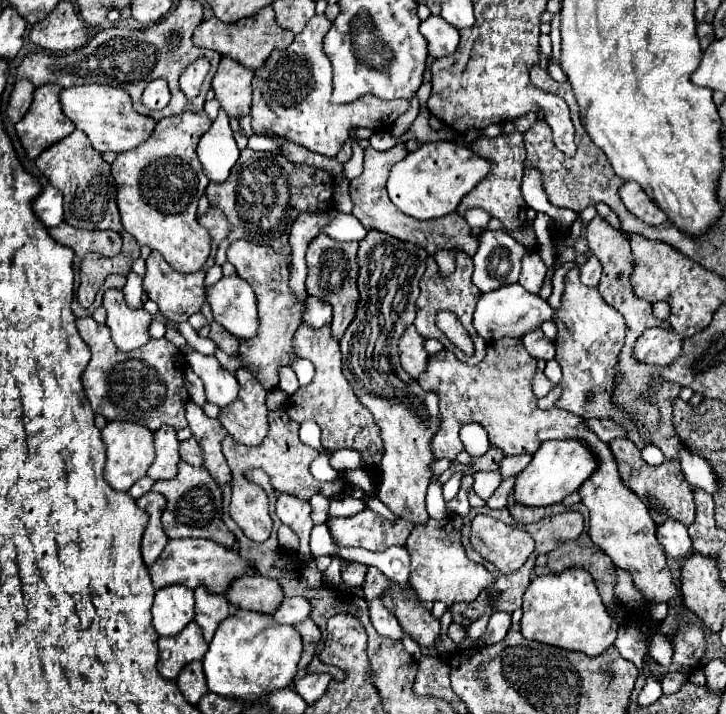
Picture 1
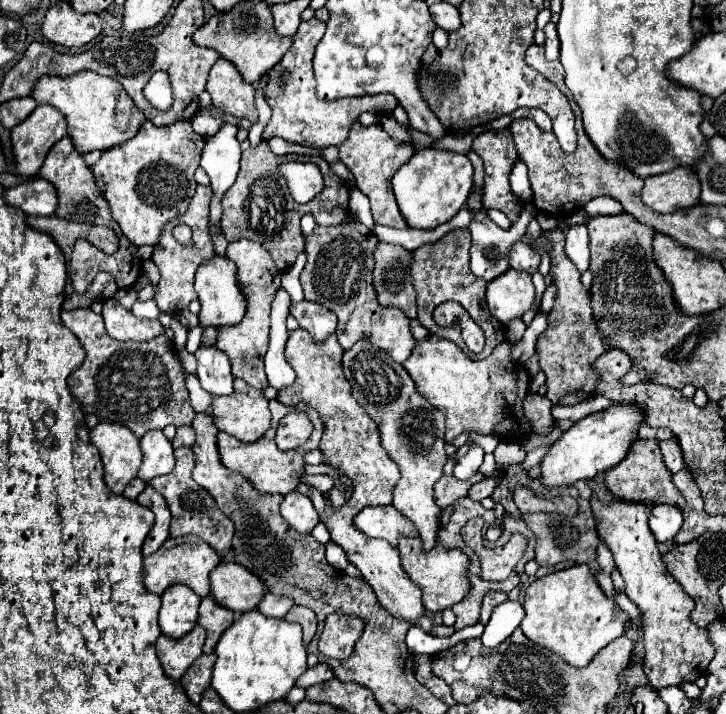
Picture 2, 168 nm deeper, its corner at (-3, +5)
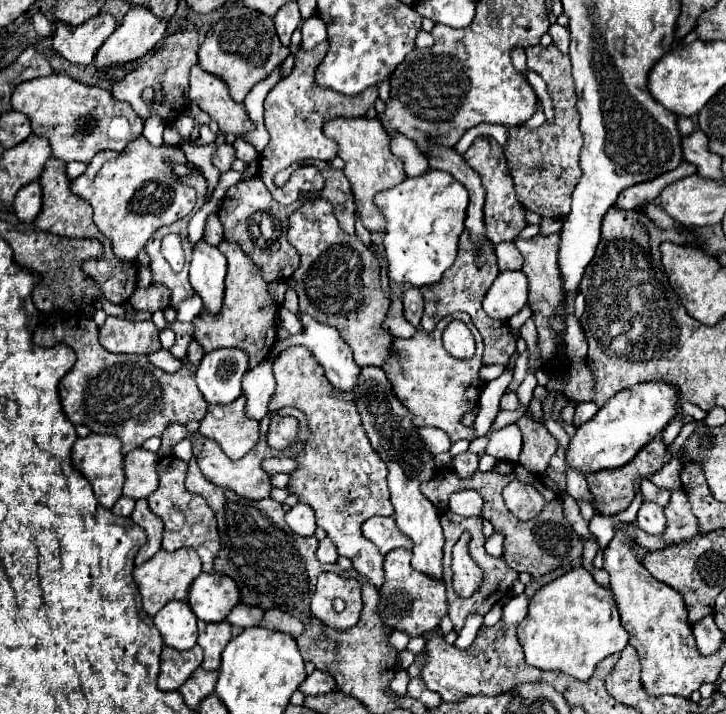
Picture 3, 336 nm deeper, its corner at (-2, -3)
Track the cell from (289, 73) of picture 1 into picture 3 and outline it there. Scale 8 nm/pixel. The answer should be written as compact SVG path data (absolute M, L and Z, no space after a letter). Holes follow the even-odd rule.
M320 42L310 52L298 50L296 68L292 70L292 74L282 78L264 100L264 126L270 134L270 142L260 152L258 176L270 192L274 190L274 174L288 168L290 164L304 160L330 162L336 156L336 142L326 138L322 132L326 120L336 116L366 116L366 110L374 106L378 98L376 88L366 88L366 92L360 92L358 96L342 96L340 92L330 92L330 88L318 88L318 84L314 84L314 72L318 64L324 60L326 48L328 42Z

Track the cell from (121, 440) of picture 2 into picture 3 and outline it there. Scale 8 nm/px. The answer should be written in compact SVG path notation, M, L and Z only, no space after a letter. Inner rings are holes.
M88 434L86 438L78 438L72 446L72 464L92 484L96 500L110 510L122 496L124 486L124 458L120 452L120 440L104 434Z

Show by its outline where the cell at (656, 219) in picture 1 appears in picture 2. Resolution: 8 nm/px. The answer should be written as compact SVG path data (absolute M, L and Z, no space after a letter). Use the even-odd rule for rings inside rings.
M675 168L667 174L645 178L641 200L655 212L669 214L699 204L699 192L699 178L685 168Z

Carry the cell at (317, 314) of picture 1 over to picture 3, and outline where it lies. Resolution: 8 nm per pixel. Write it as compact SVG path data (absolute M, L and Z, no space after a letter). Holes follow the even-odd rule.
M302 314L300 320L302 320L302 326L304 326L304 332L302 332L302 334L291 335L290 338L285 340L276 341L271 350L272 355L278 356L283 350L288 348L288 346L306 346L306 348L314 354L314 358L322 364L322 368L324 368L326 378L330 380L330 384L332 384L336 390L340 390L340 392L350 392L350 390L354 388L354 384L358 382L358 372L360 372L360 366L354 364L350 346L342 340L342 336L338 334L336 328L326 326L326 324L320 324L320 322L316 322L314 318L310 318L308 314Z

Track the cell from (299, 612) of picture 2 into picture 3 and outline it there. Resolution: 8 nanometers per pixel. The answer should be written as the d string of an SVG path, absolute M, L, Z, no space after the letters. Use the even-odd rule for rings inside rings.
M276 608L264 612L264 618L262 618L260 626L270 628L270 630L278 630L278 632L286 632L286 634L290 634L294 638L298 638L302 634L302 630L304 630L304 624L298 618L288 616L286 612L276 610Z

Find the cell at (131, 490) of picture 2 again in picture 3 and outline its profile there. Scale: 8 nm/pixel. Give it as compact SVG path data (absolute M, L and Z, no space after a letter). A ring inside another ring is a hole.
M122 496L122 498L114 504L114 508L112 508L112 512L114 512L116 516L130 516L132 510L134 510L134 500L130 500L130 498L126 498L126 496Z

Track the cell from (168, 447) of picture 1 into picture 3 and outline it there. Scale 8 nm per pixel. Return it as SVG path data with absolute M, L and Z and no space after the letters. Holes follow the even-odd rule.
M136 448L134 452L128 452L124 456L124 474L126 474L126 482L122 490L124 496L132 500L140 500L140 498L148 498L158 488L156 460L158 456L144 448Z

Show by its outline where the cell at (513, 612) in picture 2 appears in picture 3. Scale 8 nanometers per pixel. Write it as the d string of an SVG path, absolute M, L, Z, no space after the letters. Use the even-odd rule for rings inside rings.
M526 594L512 596L510 602L504 606L502 622L504 622L506 626L520 624L520 622L526 618L526 612L528 612L528 596L526 596Z

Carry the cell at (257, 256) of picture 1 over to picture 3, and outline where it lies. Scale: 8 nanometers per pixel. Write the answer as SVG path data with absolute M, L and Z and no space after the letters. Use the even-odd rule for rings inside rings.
M222 240L218 250L228 260L228 274L226 274L226 290L224 290L224 304L218 316L210 316L206 308L192 320L194 324L194 340L204 348L204 352L212 352L218 348L242 348L250 354L250 368L258 366L276 342L276 312L278 304L268 294L266 282L262 280L260 268L246 256L238 244Z

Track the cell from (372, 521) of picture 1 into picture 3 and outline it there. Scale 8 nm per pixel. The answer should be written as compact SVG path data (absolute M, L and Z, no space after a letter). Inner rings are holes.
M384 516L368 518L362 526L362 532L368 540L376 544L380 554L388 554L390 550L396 550L396 548L412 550L412 540L398 530L392 516L390 518L384 518Z

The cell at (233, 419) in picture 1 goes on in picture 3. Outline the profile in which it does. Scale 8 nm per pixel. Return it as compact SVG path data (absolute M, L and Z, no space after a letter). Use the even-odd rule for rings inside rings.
M240 396L226 406L208 406L204 420L200 422L200 434L220 444L222 452L230 460L242 458L258 442L260 428L256 420L244 414L246 398Z

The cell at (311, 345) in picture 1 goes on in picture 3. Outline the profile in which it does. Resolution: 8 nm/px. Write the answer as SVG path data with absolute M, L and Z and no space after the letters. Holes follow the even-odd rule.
M302 346L286 348L274 360L274 378L276 378L276 392L270 398L268 412L274 414L282 406L296 406L298 410L304 412L308 428L310 428L310 438L304 442L304 450L296 456L298 468L294 472L290 472L290 482L288 482L286 490L290 494L296 494L300 502L306 502L314 508L318 526L326 530L328 538L336 544L338 554L348 556L352 560L354 570L358 570L376 588L380 588L382 580L384 580L384 568L382 568L384 556L378 554L378 548L362 536L360 526L364 524L366 518L376 515L387 517L394 514L394 508L390 502L390 492L386 486L386 474L388 474L386 464L380 460L378 452L372 448L372 444L362 428L356 406L352 402L344 402L338 398L340 392L336 392L334 386L326 380L322 368L318 368L318 362L314 360L314 356L310 356L310 352L306 352L306 348L302 348Z

